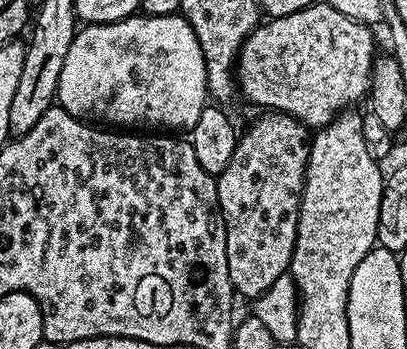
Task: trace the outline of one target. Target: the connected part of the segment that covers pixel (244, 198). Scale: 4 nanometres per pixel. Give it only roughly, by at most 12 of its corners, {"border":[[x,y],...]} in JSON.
{"border":[[265,112],[216,175],[227,272],[286,277],[311,134]]}

